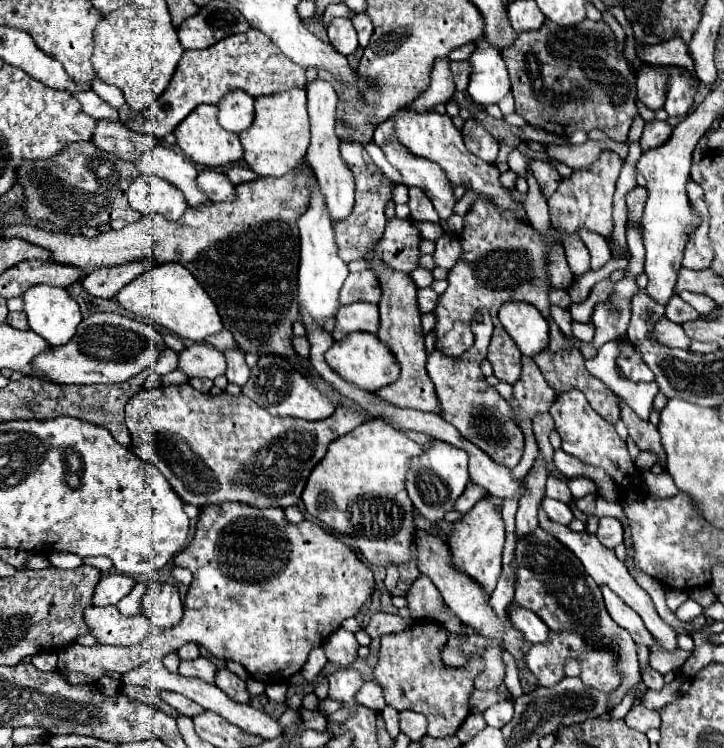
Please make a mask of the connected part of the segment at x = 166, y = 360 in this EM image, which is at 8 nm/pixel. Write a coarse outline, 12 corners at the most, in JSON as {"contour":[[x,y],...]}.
{"contour":[[167,348],[153,364],[153,374],[161,376],[177,368],[179,354]]}

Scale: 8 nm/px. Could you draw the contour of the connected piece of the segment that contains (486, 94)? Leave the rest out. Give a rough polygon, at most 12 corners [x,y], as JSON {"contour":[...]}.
{"contour":[[475,42],[467,62],[473,102],[497,104],[511,90],[501,52]]}

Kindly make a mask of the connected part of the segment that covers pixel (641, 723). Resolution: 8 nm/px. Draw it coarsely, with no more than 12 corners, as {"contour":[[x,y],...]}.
{"contour":[[635,704],[625,716],[633,730],[647,732],[661,726],[655,710]]}

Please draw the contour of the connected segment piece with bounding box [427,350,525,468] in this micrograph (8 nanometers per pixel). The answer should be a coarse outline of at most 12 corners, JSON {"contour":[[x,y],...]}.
{"contour":[[479,352],[427,358],[441,416],[515,468],[523,432]]}

